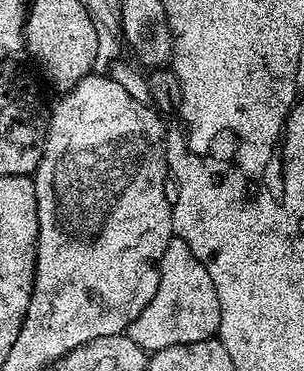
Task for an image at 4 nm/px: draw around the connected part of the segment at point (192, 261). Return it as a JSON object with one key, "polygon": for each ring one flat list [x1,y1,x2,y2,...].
{"polygon":[[173,237,158,268,157,291,145,309,141,309,141,313,127,326,125,334,148,353,212,338,219,330,221,305,217,301,217,289,213,289,213,280,209,273,205,273,205,265,193,257,185,241]]}

